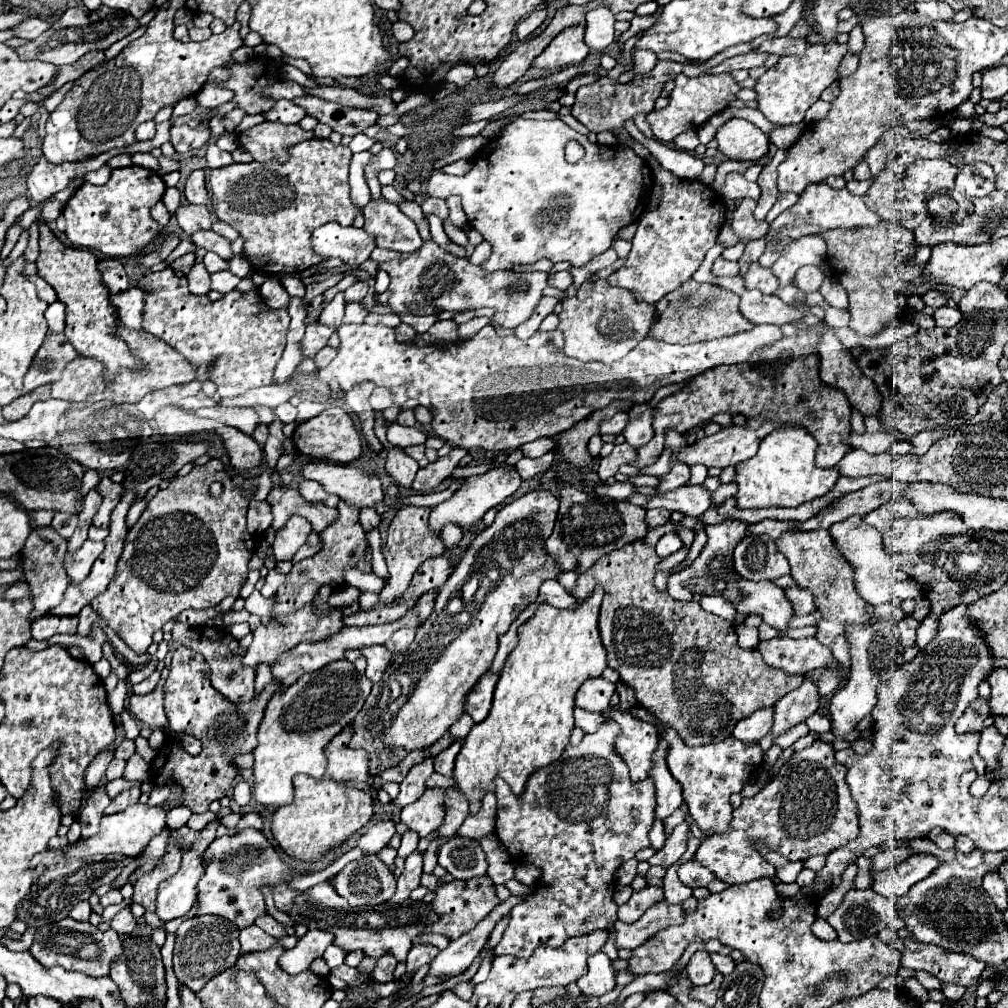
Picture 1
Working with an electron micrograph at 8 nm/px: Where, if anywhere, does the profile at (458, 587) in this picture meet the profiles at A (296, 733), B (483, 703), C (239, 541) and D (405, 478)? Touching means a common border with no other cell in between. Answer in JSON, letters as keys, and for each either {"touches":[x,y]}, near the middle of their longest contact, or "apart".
{"A":{"touches":[362,704]},"B":{"touches":[471,688]},"C":"apart","D":"apart"}

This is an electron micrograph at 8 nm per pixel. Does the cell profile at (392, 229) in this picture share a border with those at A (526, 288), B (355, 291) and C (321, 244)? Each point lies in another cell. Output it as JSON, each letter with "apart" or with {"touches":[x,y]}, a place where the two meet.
{"A":{"touches":[414,250]},"B":"apart","C":{"touches":[372,233]}}

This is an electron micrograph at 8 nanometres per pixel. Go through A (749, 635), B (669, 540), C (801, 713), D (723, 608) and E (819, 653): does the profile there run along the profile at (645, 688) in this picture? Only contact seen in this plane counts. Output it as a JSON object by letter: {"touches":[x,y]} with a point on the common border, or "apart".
{"A":{"touches":[738,644]},"B":{"touches":[656,552]},"C":{"touches":[789,691]},"D":{"touches":[714,614]},"E":{"touches":[777,667]}}

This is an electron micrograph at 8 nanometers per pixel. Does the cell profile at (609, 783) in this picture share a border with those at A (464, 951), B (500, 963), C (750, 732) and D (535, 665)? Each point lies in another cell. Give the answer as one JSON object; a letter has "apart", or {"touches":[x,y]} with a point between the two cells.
{"A":{"touches":[517,905]},"B":{"touches":[552,946]},"C":"apart","D":{"touches":[528,780]}}

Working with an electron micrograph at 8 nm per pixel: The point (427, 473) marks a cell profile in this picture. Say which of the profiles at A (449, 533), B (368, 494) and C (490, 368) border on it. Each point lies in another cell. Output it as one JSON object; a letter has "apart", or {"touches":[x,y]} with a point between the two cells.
{"A":"apart","B":"apart","C":{"touches":[461,448]}}

